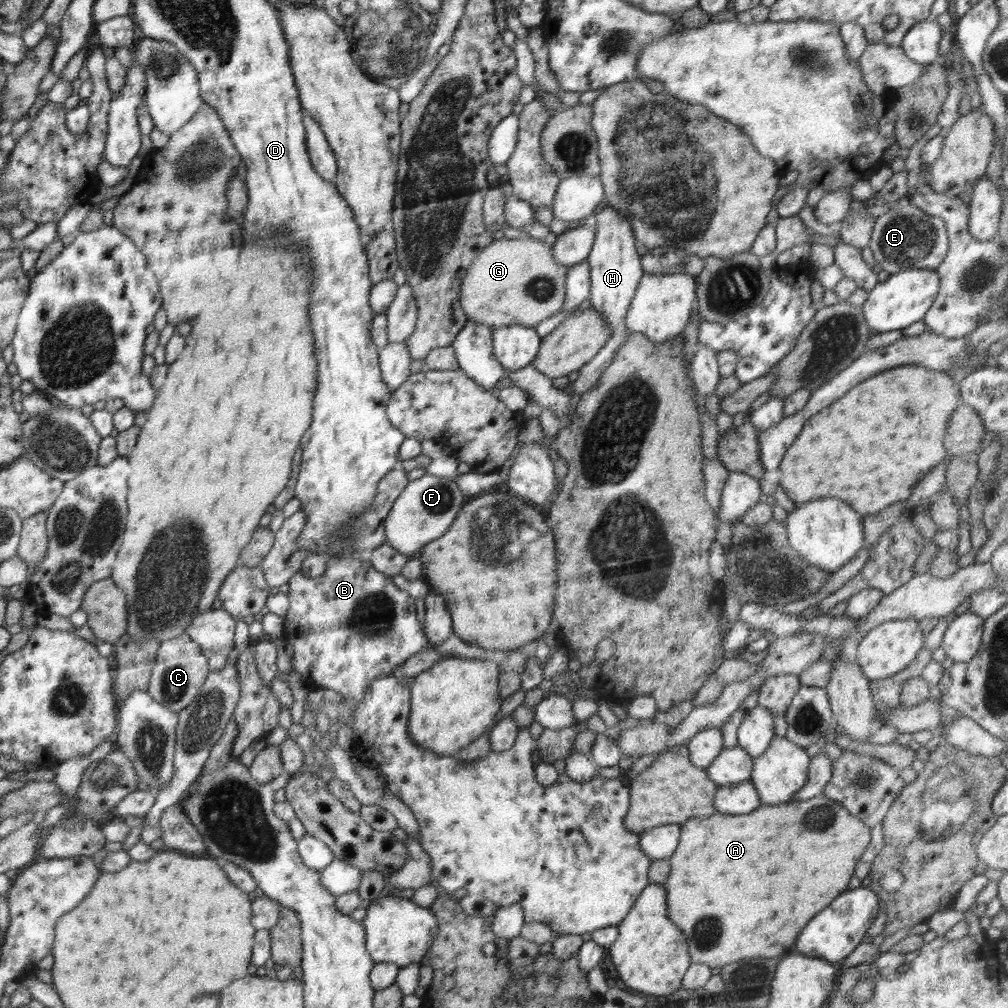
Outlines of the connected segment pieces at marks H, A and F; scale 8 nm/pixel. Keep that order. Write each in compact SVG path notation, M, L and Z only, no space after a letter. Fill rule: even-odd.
M605 206L600 212L591 218L594 227L594 244L592 251L586 258L590 266L591 287L589 301L596 312L605 316L605 321L612 332L619 332L625 328L625 318L630 303L634 298L639 280L645 272L641 266L641 257L638 255L636 236L632 225L626 217L616 209Z
M822 792L810 800L790 800L790 802L780 805L761 806L750 814L742 814L742 816L726 816L715 813L704 819L697 817L689 819L681 825L679 845L674 854L668 858L671 867L663 884L667 892L668 918L685 934L692 962L707 964L710 968L723 967L731 962L736 962L736 960L754 958L754 956L766 958L783 956L794 946L794 940L798 938L802 928L822 908L826 908L836 896L840 896L848 888L848 882L850 882L852 872L858 864L858 858L866 850L870 839L870 828L866 827L866 824L863 824L857 817L850 815L846 808L842 807L842 804L828 798Z
M426 473L418 479L408 481L384 521L387 542L402 554L409 557L416 555L423 546L436 540L450 528L458 511L468 502L469 498L466 496L462 482L457 479Z

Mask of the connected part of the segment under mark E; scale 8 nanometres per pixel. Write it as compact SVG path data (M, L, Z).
M909 203L890 210L874 221L869 242L876 265L890 274L904 270L935 270L944 262L949 249L945 223L936 216L914 208Z

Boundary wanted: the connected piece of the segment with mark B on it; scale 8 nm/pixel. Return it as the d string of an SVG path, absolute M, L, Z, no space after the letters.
M350 554L334 556L327 558L326 570L320 577L304 577L304 574L298 571L290 578L288 583L289 609L287 610L288 613L285 615L285 629L282 638L291 646L293 672L300 675L302 681L304 681L310 689L329 689L341 692L342 696L348 698L348 702L353 706L354 710L362 704L362 700L364 700L364 696L366 696L366 691L370 688L370 682L378 680L380 676L392 676L399 664L406 662L410 656L429 646L430 642L428 638L426 638L425 627L422 625L422 622L419 621L419 618L416 617L416 598L398 588L390 576L386 576L378 572L375 568L372 568L370 561L360 561Z

